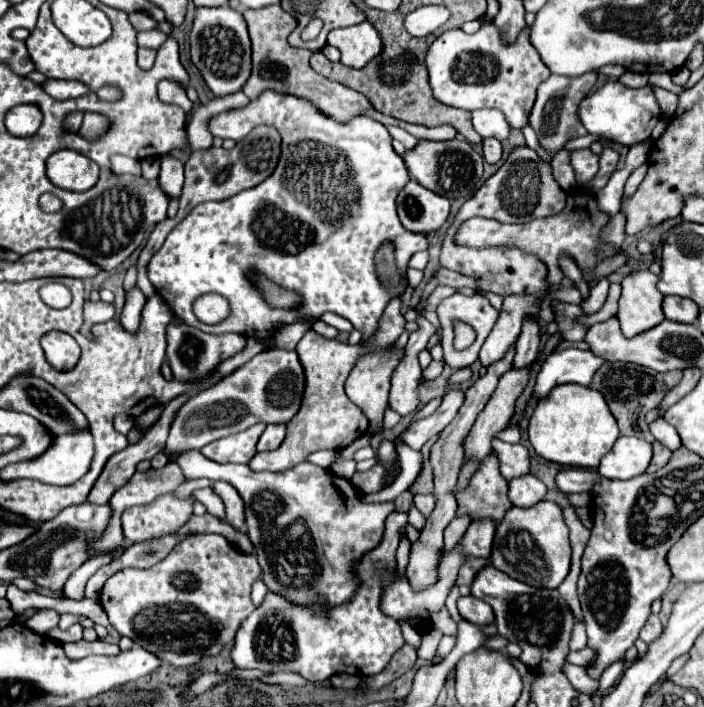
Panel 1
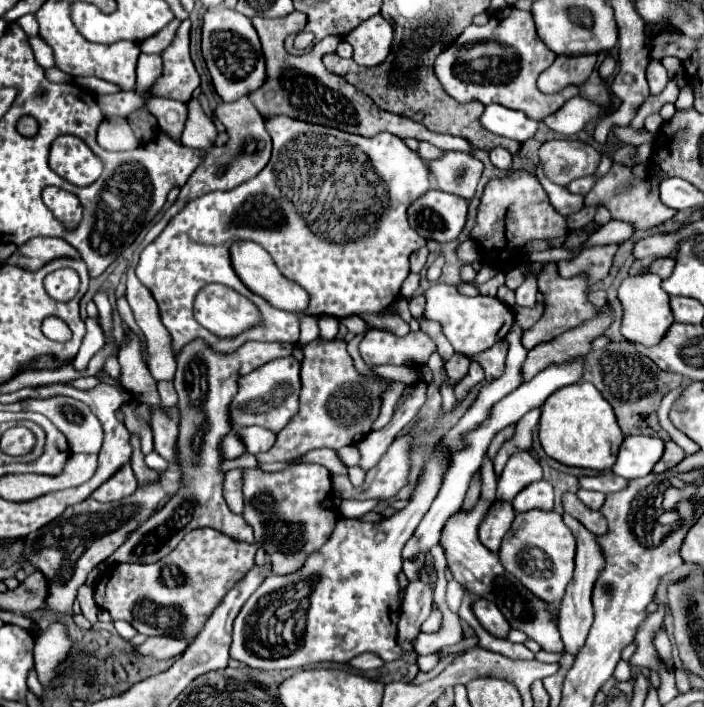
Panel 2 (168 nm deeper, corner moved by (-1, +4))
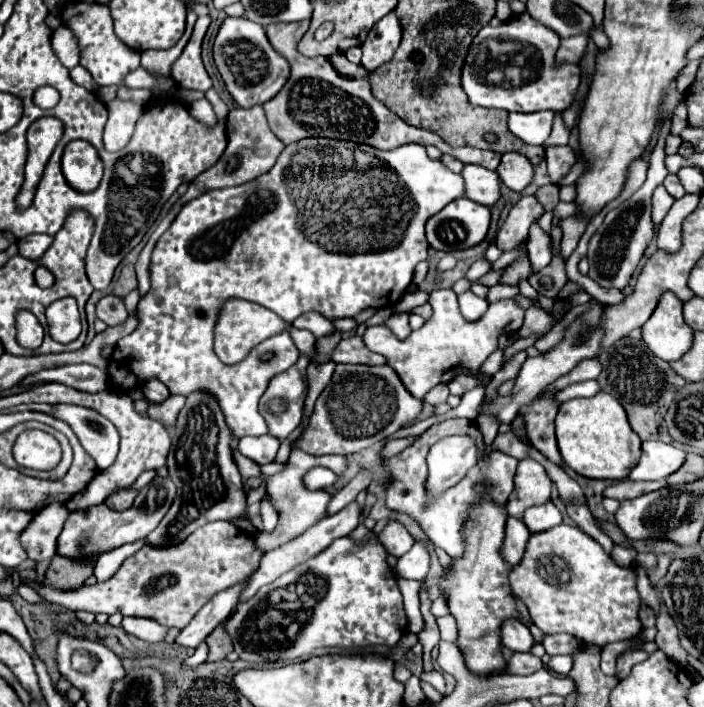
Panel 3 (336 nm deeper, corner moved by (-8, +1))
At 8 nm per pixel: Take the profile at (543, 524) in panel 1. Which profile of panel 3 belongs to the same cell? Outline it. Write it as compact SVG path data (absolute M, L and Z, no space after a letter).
M559 524L555 528L531 534L527 540L523 560L517 566L513 566L509 580L515 596L519 596L527 604L533 624L539 626L545 634L563 632L583 642L587 640L605 646L609 642L633 638L641 632L641 622L637 618L641 600L635 590L635 570L619 568L613 562L613 558L607 556L603 548L577 526Z

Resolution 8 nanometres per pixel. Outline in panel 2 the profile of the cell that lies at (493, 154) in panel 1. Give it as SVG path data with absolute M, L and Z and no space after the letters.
M496 147L496 149L490 151L490 161L492 161L494 167L498 167L502 171L508 171L510 165L512 165L512 155L504 147Z

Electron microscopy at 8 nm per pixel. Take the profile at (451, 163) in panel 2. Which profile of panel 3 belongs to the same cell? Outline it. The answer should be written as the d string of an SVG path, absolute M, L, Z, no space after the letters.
M465 164L461 172L465 180L465 196L477 204L493 206L499 198L499 176L477 164Z

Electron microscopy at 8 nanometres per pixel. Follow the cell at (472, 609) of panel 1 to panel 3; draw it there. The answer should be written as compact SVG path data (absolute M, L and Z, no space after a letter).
M507 618L501 624L501 640L513 652L529 652L533 646L533 636L525 624L515 618Z

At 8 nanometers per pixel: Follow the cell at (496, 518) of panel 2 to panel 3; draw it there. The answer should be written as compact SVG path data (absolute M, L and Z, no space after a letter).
M513 516L507 518L507 524L505 524L505 538L503 538L503 550L501 550L501 556L507 564L515 566L519 564L521 556L523 556L523 548L527 544L527 536L529 536L529 530L527 526L523 524L523 520L517 520Z

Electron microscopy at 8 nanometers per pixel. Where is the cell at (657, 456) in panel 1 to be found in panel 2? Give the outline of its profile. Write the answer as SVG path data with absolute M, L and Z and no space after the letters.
M668 441L662 459L660 459L660 461L656 463L656 467L654 467L654 473L664 473L664 471L676 467L684 457L686 457L686 453L684 453L674 441Z

